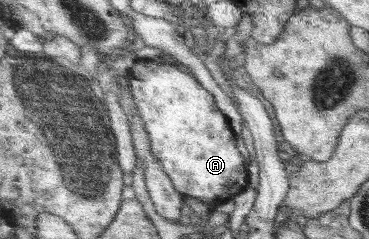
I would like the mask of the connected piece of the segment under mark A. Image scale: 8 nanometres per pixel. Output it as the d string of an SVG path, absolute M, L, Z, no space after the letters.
M138 59L127 72L127 80L139 110L145 119L145 127L151 139L153 155L157 155L161 167L171 179L171 183L182 196L195 197L214 209L217 205L248 186L248 171L245 159L235 145L236 136L231 131L228 119L217 109L212 93L203 89L199 82L182 66L156 63L152 60Z

